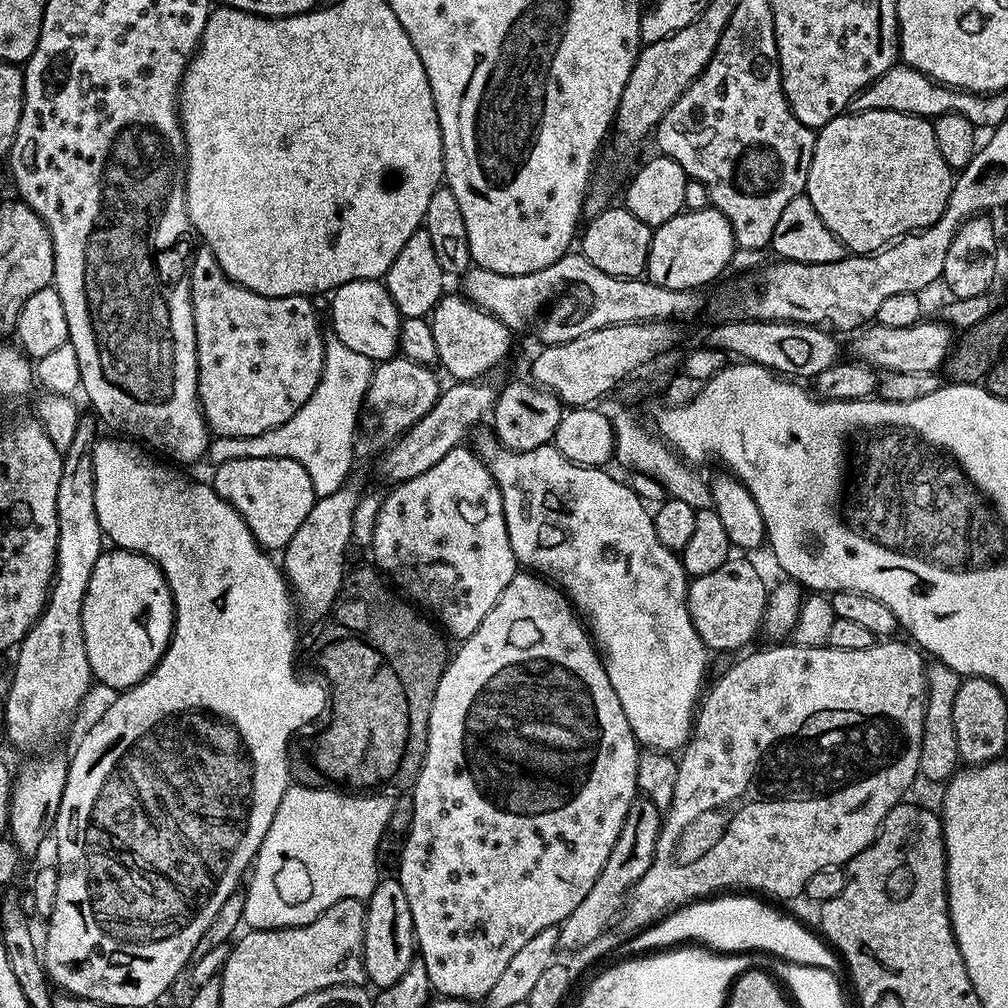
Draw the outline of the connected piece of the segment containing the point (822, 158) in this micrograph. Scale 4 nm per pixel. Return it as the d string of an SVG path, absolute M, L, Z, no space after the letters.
M870 110L869 112L852 112L835 116L825 128L816 132L816 145L808 171L806 195L810 198L810 202L814 202L814 210L818 210L818 218L822 218L822 222L826 222L826 226L830 226L832 233L844 243L845 249L849 253L871 254L888 247L889 244L899 240L901 236L915 233L922 228L929 228L931 224L938 222L938 218L946 210L946 202L950 198L953 179L953 169L946 166L946 158L942 158L941 152L938 151L938 142L934 142L931 119L902 114L894 110Z

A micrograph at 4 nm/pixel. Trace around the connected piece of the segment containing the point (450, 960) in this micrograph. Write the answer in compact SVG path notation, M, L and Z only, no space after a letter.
M528 570L517 571L510 586L506 586L506 590L502 590L498 602L494 602L490 614L486 614L486 618L482 618L482 626L478 626L478 630L474 630L474 634L466 637L461 644L464 645L457 652L455 649L454 655L449 659L448 667L445 668L442 678L438 682L438 690L434 694L434 702L430 710L426 758L420 771L420 777L417 778L410 792L414 802L414 822L410 826L408 841L404 844L398 861L398 867L400 867L398 879L402 890L406 890L406 902L410 902L410 914L414 918L414 930L416 931L415 947L418 949L419 960L426 966L431 991L440 998L475 1002L479 996L480 999L487 997L488 992L494 990L494 982L498 982L498 977L506 971L506 965L510 962L510 958L514 958L514 954L518 954L518 950L522 950L522 946L526 946L526 942L530 942L530 938L534 938L534 934L560 925L570 914L570 910L574 910L574 906L578 906L578 902L582 902L582 898L586 898L587 892L594 887L594 882L598 882L598 874L602 874L602 866L606 866L606 858L610 858L610 850L614 850L614 842L618 842L618 834L622 834L622 822L626 822L626 814L630 814L630 806L638 798L636 775L638 774L638 758L641 749L638 747L638 741L632 732L630 722L622 710L622 702L618 702L618 694L614 694L614 686L610 686L610 678L604 669L604 661L595 643L590 639L581 617L574 611L567 595L547 579Z

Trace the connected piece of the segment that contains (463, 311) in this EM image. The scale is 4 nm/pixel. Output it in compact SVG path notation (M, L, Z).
M460 294L441 296L430 313L430 323L438 345L439 367L444 367L456 382L487 377L487 372L498 367L512 348L514 336L510 329Z

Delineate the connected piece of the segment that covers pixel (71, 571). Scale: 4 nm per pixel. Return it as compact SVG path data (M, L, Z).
M77 419L76 429L74 430L74 442L70 442L67 452L63 453L64 465L62 466L62 478L58 482L58 546L56 547L56 574L52 578L52 586L48 593L48 603L45 604L43 612L40 613L36 623L24 635L24 639L20 641L15 649L16 665L12 668L12 685L8 688L8 697L3 697L2 703L5 706L5 724L3 731L8 732L8 740L20 752L40 752L36 754L48 754L53 751L52 748L64 735L68 732L68 727L72 724L72 719L76 716L76 711L80 708L80 703L84 700L84 695L88 692L88 687L93 687L92 671L90 670L90 662L86 658L86 642L82 634L82 602L86 598L86 586L90 586L90 574L94 574L94 562L98 562L100 553L105 551L106 537L100 523L98 522L98 514L94 510L94 470L92 469L92 445L98 439L98 424L95 419L84 420Z

